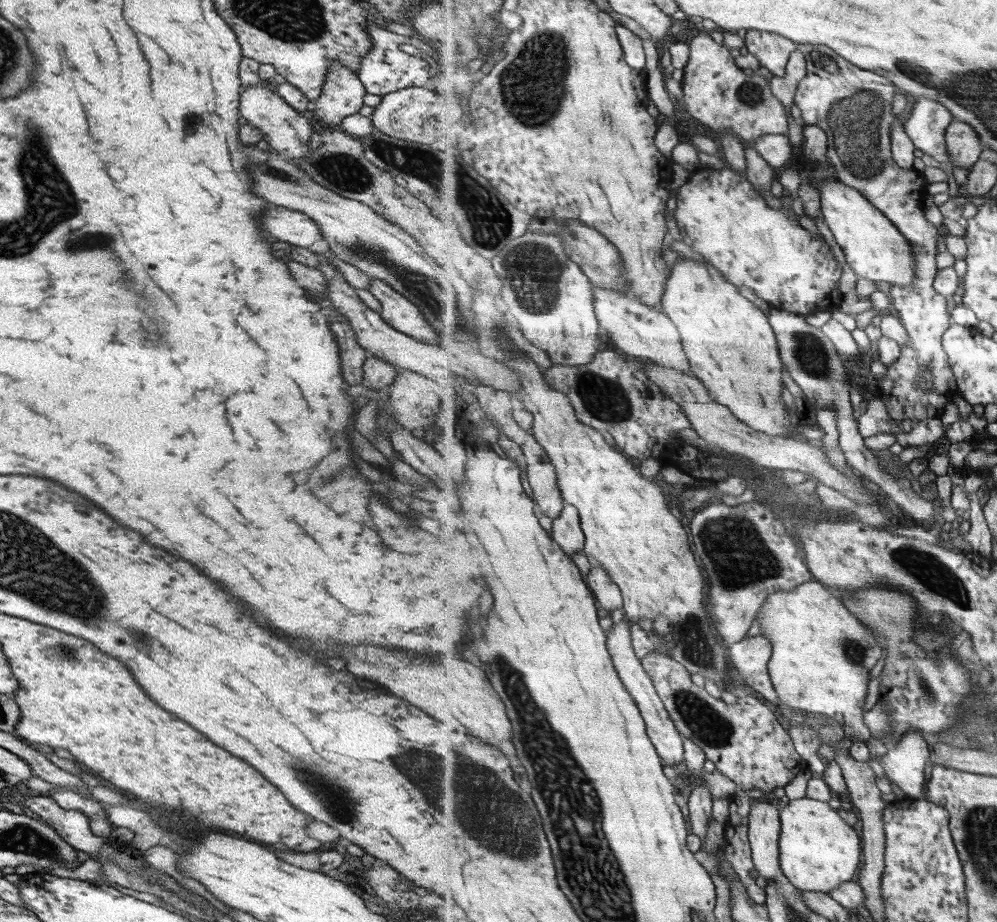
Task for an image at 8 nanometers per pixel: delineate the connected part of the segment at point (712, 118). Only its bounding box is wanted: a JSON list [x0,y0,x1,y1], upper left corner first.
[682,33,789,145]

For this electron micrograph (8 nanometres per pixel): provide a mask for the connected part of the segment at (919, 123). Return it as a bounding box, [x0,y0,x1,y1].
[905,98,956,171]

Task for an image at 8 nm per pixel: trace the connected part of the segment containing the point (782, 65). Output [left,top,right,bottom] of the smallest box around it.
[745,29,813,76]

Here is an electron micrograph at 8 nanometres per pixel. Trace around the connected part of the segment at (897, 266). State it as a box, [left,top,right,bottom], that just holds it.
[815,180,916,286]

